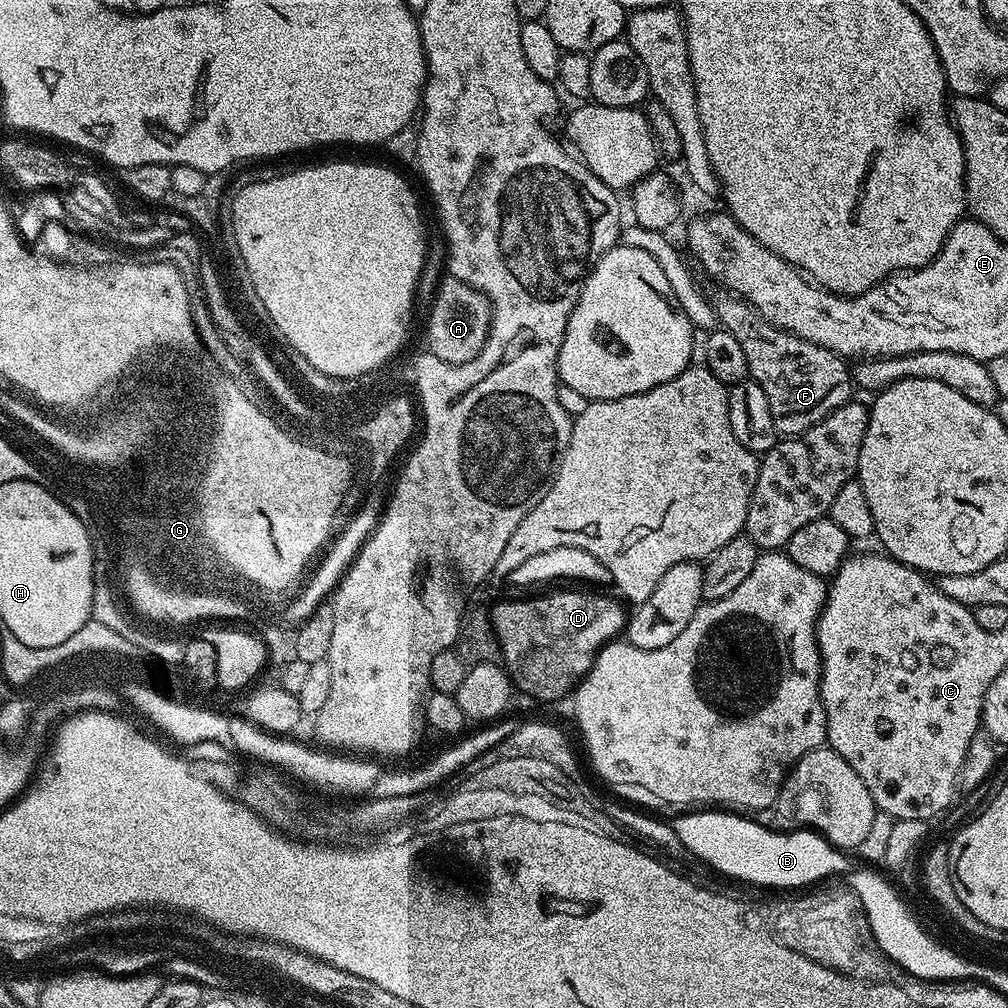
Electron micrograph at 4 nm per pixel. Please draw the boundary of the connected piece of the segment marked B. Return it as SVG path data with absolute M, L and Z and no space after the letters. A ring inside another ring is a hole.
M693 812L696 813L692 816L692 836L683 837L685 849L689 853L692 851L697 861L706 862L732 878L762 886L792 888L816 882L830 874L843 875L851 869L852 865L841 849L833 847L823 836L811 830L774 832L736 812Z

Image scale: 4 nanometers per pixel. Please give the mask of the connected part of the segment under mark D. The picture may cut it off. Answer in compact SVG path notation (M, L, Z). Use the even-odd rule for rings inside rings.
M552 592L533 600L504 600L490 608L493 630L500 643L500 660L515 691L525 692L536 700L560 700L567 692L569 695L592 668L601 648L615 641L619 632L621 635L625 631L626 608L619 599L616 600L596 592Z

